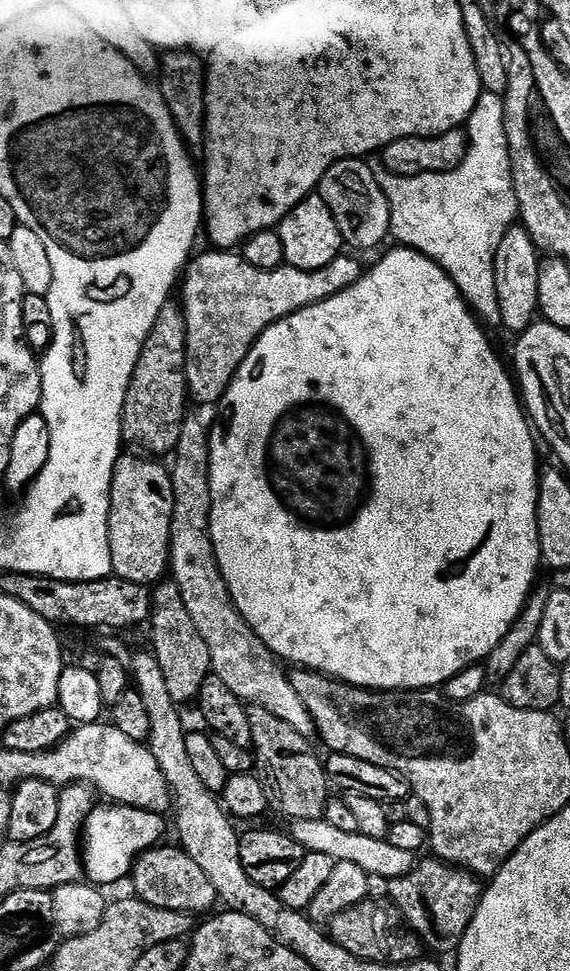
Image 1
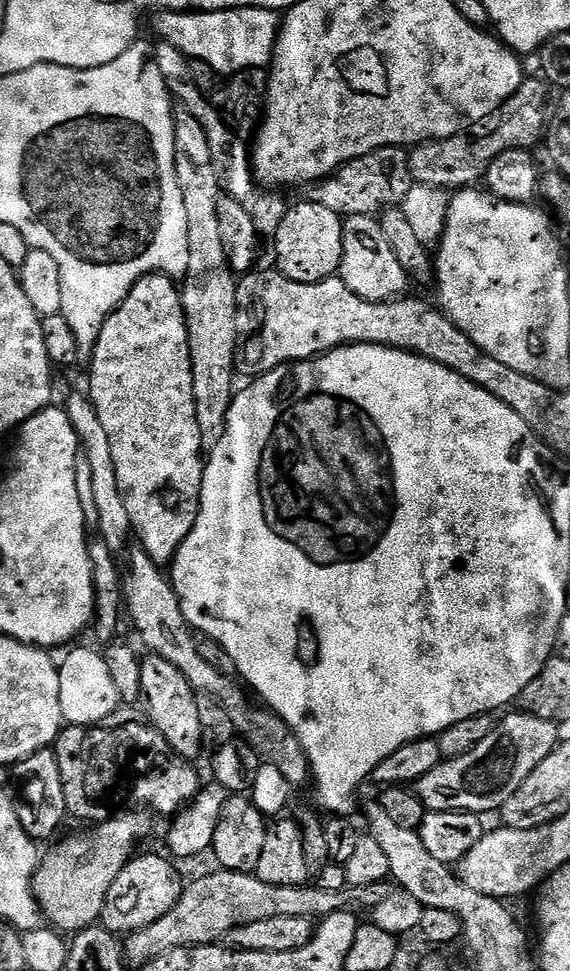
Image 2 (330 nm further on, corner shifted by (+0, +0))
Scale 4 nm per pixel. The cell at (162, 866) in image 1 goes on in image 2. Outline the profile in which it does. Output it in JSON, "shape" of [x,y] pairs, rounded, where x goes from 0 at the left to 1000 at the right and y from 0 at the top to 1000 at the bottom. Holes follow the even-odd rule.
{"shape":[[[293,881],[244,882],[225,887],[207,904],[200,904],[193,921],[186,921],[179,955],[205,962],[240,960],[277,950],[277,945],[284,945],[284,941],[291,941],[316,927],[319,909],[309,899],[309,890]]]}

